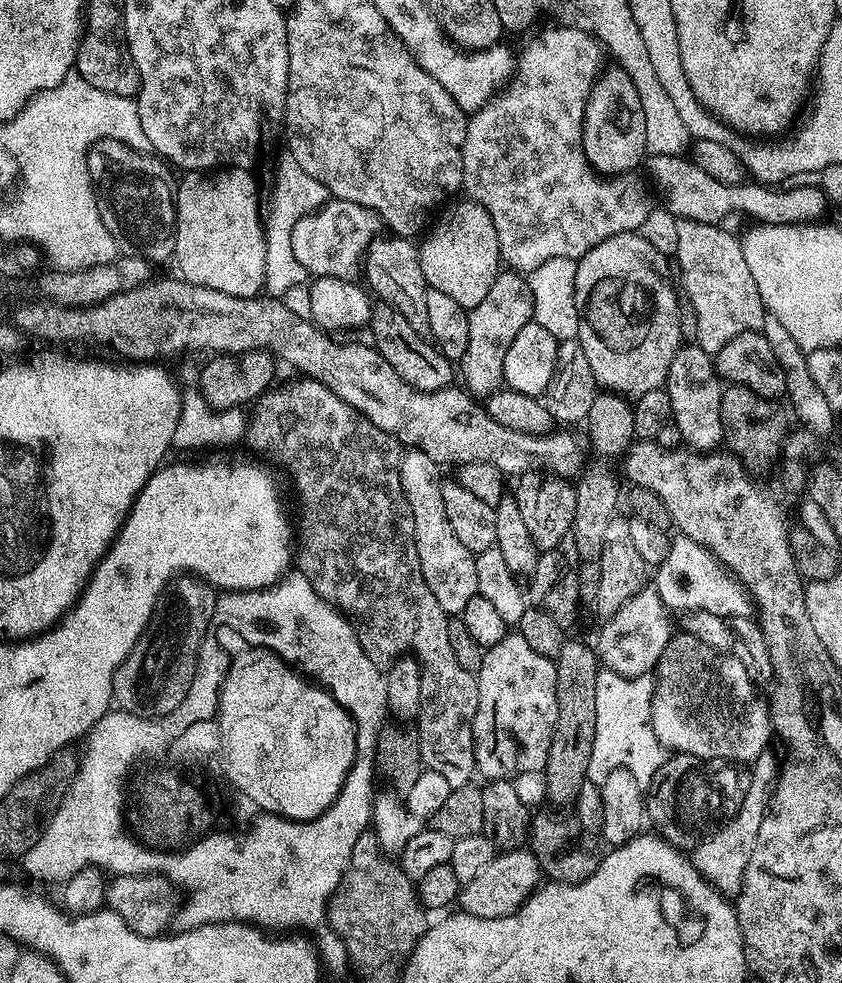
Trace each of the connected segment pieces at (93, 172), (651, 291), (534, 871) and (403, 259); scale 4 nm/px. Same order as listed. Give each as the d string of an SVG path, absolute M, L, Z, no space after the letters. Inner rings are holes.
M99 140L88 151L88 170L96 189L98 214L106 222L106 230L114 238L121 253L137 256L155 266L163 260L171 261L176 250L176 184L173 169L155 154L134 150L122 140Z
M623 232L614 238L606 238L606 242L598 242L586 255L576 261L576 277L574 278L574 290L576 291L576 305L580 311L580 335L578 337L582 350L586 350L586 359L590 362L590 370L594 370L594 378L601 389L615 391L625 398L635 398L646 394L650 390L661 387L667 381L670 362L674 354L682 346L680 335L680 319L678 318L678 302L676 301L677 289L656 268L664 268L670 264L669 257L662 255L646 238L642 238L636 232Z
M504 850L496 855L490 866L484 867L475 878L460 885L458 908L463 915L474 918L502 918L516 911L541 883L540 863L530 850Z
M384 234L373 240L362 259L362 276L368 279L367 287L373 293L376 291L383 303L398 310L418 335L427 337L426 294L429 287L423 278L419 247L412 243L411 239L395 234Z

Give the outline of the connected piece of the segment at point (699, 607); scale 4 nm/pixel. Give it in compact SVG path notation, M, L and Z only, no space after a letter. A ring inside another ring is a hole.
M679 534L673 535L668 545L666 558L655 569L655 572L654 587L658 590L662 602L673 613L692 612L688 614L699 614L701 612L709 612L725 618L733 618L735 616L751 617L753 615L754 604L750 599L747 588L729 573L728 569L716 559L716 555L713 552L706 550L701 544L694 542L690 538Z

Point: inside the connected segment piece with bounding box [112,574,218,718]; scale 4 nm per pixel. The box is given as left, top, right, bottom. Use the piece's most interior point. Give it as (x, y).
(155, 677)

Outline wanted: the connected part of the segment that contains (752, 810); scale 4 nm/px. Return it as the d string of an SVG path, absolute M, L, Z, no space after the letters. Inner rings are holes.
M766 750L754 760L750 766L750 787L739 804L738 814L730 820L729 824L722 826L722 830L705 835L690 852L692 863L704 875L705 880L710 881L718 891L723 892L729 898L735 897L742 886L746 862L754 848L754 838L757 837L760 820L772 796L777 768L777 757L772 757L771 751Z

